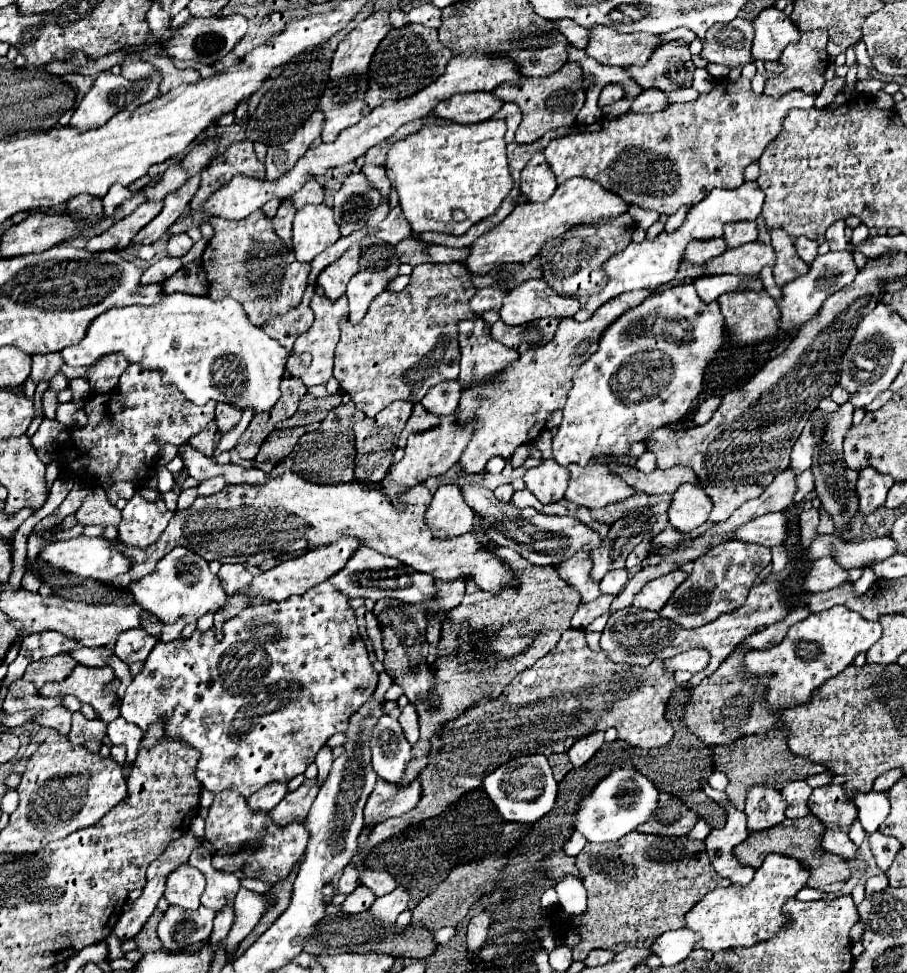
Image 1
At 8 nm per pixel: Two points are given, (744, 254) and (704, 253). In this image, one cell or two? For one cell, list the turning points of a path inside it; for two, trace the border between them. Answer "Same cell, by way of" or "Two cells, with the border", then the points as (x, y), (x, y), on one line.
Two cells, with the border (704, 265), (705, 263), (708, 263), (711, 259), (714, 259), (715, 257), (722, 255), (728, 249)

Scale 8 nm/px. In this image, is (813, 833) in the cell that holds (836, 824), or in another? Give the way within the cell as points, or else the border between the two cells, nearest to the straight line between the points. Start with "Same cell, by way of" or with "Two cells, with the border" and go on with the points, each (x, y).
Two cells, with the border (815, 817), (820, 819), (826, 827), (822, 848), (852, 862)

